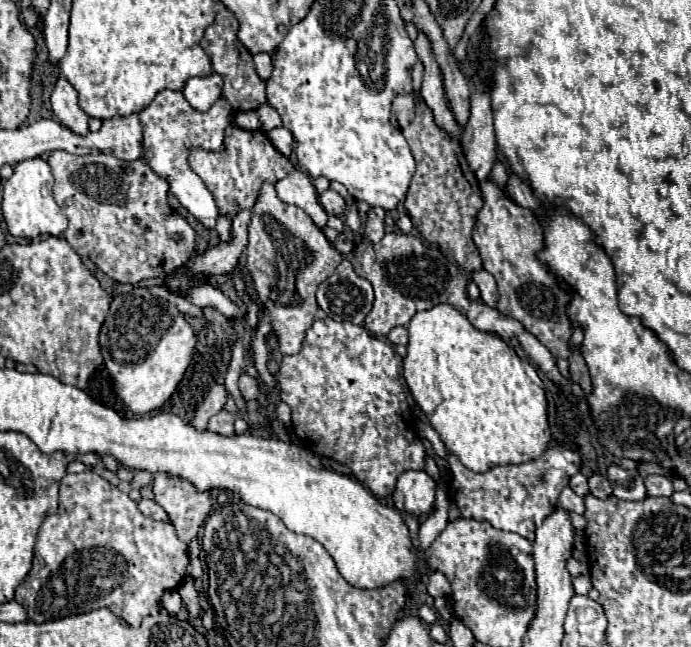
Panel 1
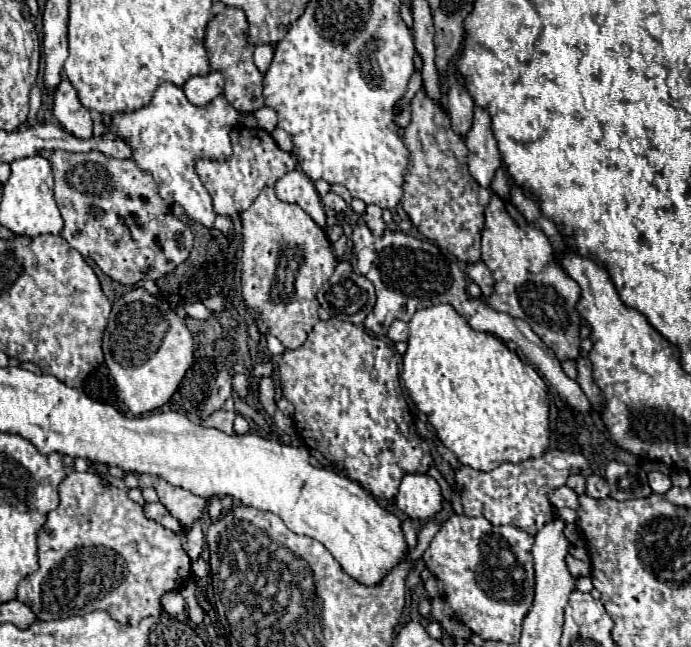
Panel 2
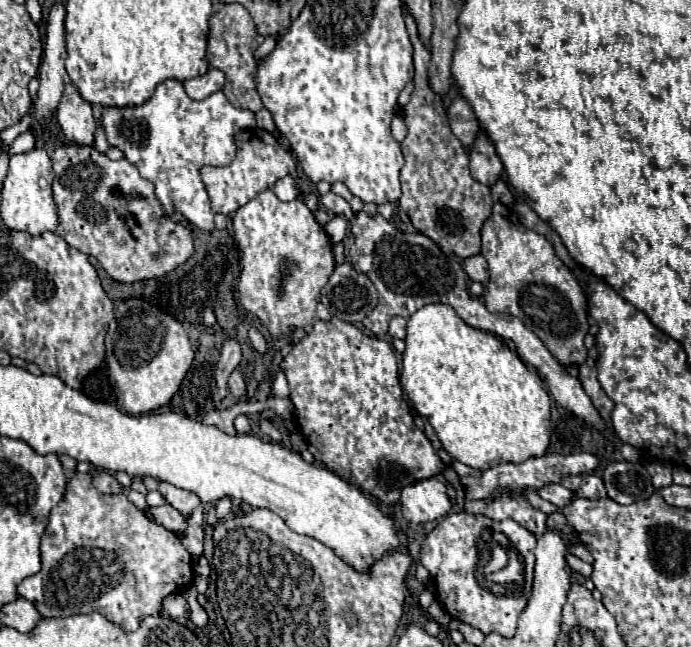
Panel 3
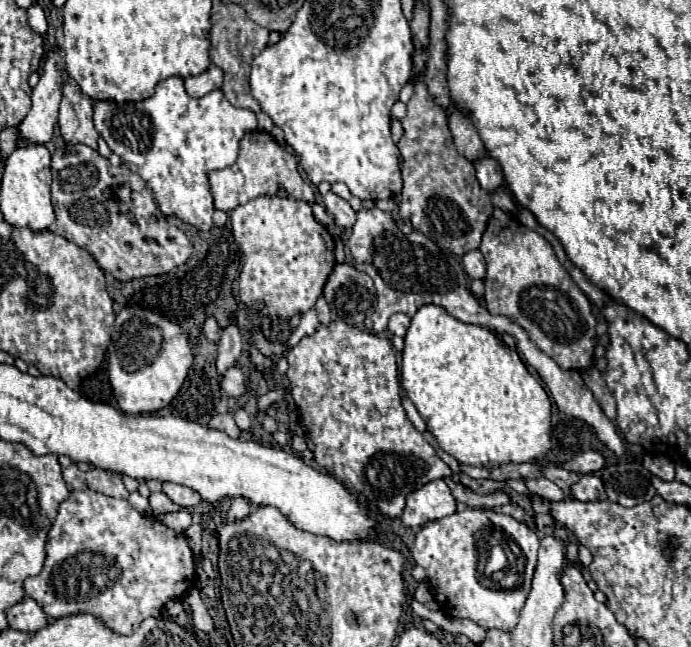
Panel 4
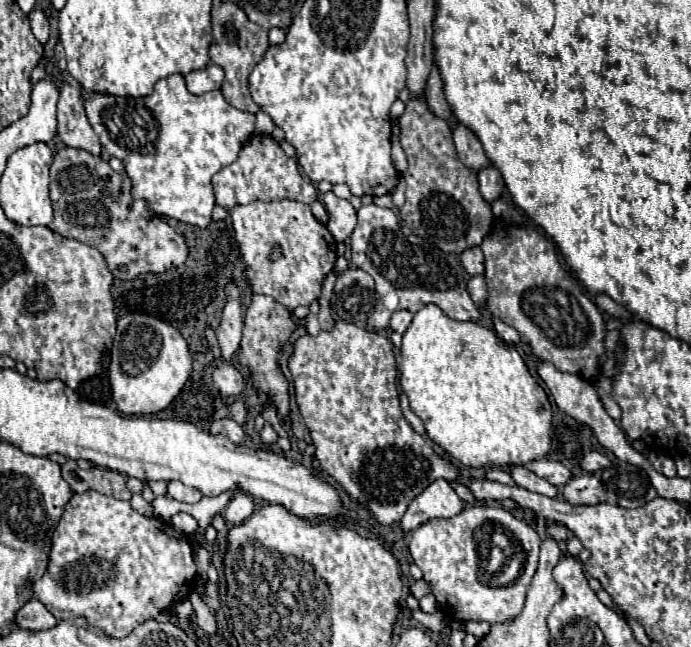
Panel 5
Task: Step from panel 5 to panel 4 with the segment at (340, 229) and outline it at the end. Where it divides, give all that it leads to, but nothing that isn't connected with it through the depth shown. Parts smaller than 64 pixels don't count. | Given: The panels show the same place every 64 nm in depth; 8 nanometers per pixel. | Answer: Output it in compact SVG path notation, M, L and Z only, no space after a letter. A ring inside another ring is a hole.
M328 192L326 196L322 196L322 202L324 202L324 208L326 212L334 218L334 224L342 230L342 232L348 232L354 222L356 222L356 212L352 210L352 206L342 200L340 196L336 196L334 192Z

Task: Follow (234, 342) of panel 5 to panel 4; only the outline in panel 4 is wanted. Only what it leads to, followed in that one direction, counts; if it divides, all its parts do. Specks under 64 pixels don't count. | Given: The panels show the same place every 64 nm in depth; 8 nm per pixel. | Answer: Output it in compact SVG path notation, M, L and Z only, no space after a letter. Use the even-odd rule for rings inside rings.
M230 316L230 324L220 330L218 356L216 356L218 372L222 374L222 372L226 372L226 368L234 366L240 352L242 352L242 334L240 334L240 328L238 328L234 316Z

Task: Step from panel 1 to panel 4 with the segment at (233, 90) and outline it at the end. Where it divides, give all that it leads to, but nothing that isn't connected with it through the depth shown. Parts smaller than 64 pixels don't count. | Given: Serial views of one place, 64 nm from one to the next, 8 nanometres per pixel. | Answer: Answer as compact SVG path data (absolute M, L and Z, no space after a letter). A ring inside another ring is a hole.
M226 4L222 12L212 16L212 30L210 30L210 60L214 66L224 70L224 84L222 92L228 102L236 108L248 108L252 112L262 112L260 104L250 96L250 64L254 56L258 56L268 46L268 30L258 26L246 16L246 10L238 4Z

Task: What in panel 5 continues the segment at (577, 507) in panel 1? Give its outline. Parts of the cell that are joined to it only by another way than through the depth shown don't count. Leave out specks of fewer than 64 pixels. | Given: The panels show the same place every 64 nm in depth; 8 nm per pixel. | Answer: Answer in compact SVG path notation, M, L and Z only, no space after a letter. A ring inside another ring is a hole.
M510 466L508 472L510 472L512 480L516 482L516 486L522 486L522 488L526 488L530 492L538 492L538 494L544 494L544 496L550 496L550 498L554 498L558 494L558 490L548 480L538 478L526 466Z

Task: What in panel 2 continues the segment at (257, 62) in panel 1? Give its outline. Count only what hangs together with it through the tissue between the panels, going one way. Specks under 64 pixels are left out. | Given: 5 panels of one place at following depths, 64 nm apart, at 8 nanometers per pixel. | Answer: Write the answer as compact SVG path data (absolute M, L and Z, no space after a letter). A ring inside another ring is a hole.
M260 44L260 46L256 46L256 52L254 52L254 64L256 64L256 68L258 68L262 74L264 74L266 68L270 66L272 52L274 52L274 46L272 46L272 44Z

